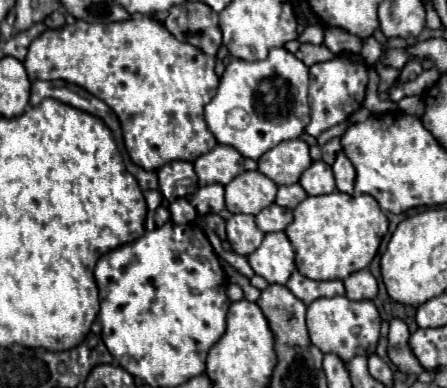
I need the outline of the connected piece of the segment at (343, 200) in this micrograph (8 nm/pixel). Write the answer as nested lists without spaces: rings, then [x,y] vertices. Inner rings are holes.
[[[338,190],[302,200],[294,208],[292,224],[286,228],[286,236],[296,252],[296,268],[312,280],[344,280],[352,272],[366,268],[386,232],[388,218],[372,196],[350,196]]]

